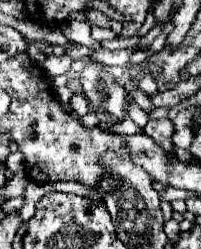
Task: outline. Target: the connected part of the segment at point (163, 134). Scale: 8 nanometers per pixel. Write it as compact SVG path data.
M158 119L158 121L148 121L144 133L150 135L152 139L156 139L156 143L160 143L160 147L164 147L164 151L172 151L172 131L174 131L174 123L170 119Z

